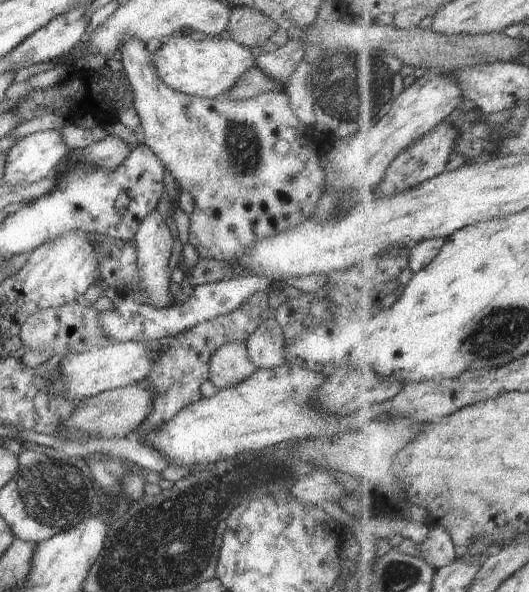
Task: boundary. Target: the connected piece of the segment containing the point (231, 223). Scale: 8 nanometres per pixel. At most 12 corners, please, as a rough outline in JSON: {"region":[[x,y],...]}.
{"region":[[118,47],[141,142],[231,262],[312,215],[321,157],[285,90],[200,98]]}

